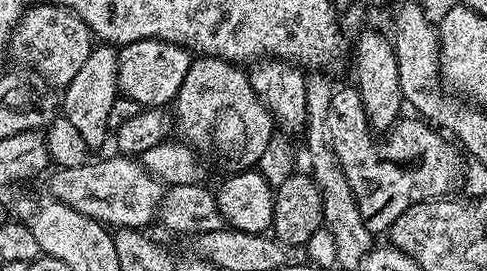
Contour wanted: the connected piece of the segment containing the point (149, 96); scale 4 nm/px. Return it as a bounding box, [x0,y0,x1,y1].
[117,38,192,108]

